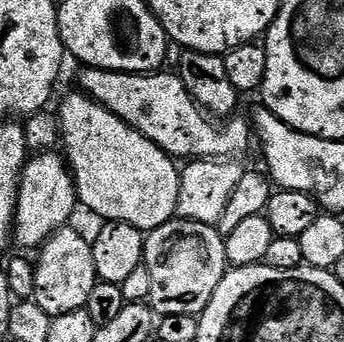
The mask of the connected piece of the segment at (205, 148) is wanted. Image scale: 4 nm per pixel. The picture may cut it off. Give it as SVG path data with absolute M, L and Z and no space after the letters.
M90 67L82 72L78 85L82 92L164 149L172 159L235 159L250 147L251 141L253 145L253 129L246 120L235 115L216 123L191 98L191 92L174 72L118 73Z

